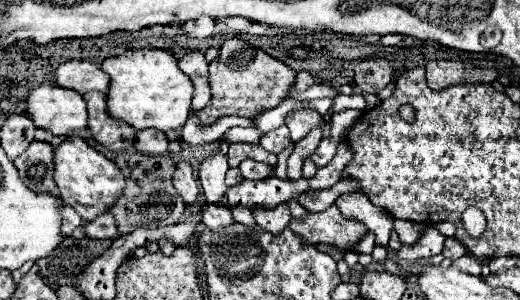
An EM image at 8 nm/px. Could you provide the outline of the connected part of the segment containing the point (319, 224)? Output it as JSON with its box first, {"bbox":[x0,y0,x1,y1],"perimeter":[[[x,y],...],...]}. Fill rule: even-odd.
{"bbox":[290,204,368,250],"perimeter":[[[336,204],[328,206],[322,212],[310,212],[304,218],[292,218],[290,220],[292,232],[306,244],[330,244],[340,250],[354,250],[354,246],[360,242],[360,238],[366,236],[368,228],[366,224],[344,218],[342,212],[336,208]]]}

